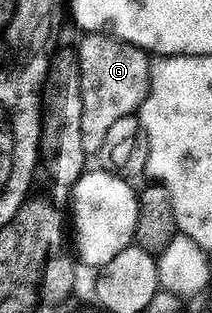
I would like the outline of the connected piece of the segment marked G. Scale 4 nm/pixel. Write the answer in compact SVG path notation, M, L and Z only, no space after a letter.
M86 33L76 43L80 61L80 97L83 101L81 112L81 140L87 157L99 154L104 145L108 129L112 129L120 117L135 114L141 107L150 88L151 56L142 48L116 39L113 35Z

